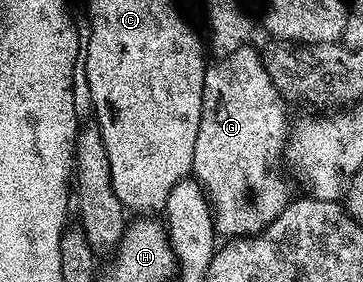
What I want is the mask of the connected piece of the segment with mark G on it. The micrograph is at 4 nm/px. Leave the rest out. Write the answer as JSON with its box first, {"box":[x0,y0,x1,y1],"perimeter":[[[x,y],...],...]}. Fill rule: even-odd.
{"box":[192,45,292,240],"perimeter":[[[243,45],[236,49],[230,55],[223,55],[214,63],[211,62],[206,68],[206,76],[204,77],[204,97],[202,98],[202,116],[200,117],[200,129],[196,137],[196,149],[194,150],[194,166],[192,168],[193,178],[197,179],[202,190],[205,191],[207,199],[210,200],[210,210],[214,216],[214,229],[219,236],[225,237],[227,240],[253,235],[259,231],[263,231],[272,221],[276,221],[276,217],[280,217],[280,213],[285,210],[287,204],[291,202],[292,195],[286,192],[286,187],[282,184],[282,179],[273,171],[273,167],[280,163],[284,155],[284,148],[288,138],[288,122],[286,123],[286,111],[282,108],[284,104],[283,92],[276,89],[276,85],[272,81],[272,77],[268,77],[266,72],[266,64],[263,56],[258,55],[250,48],[250,45]]]}

